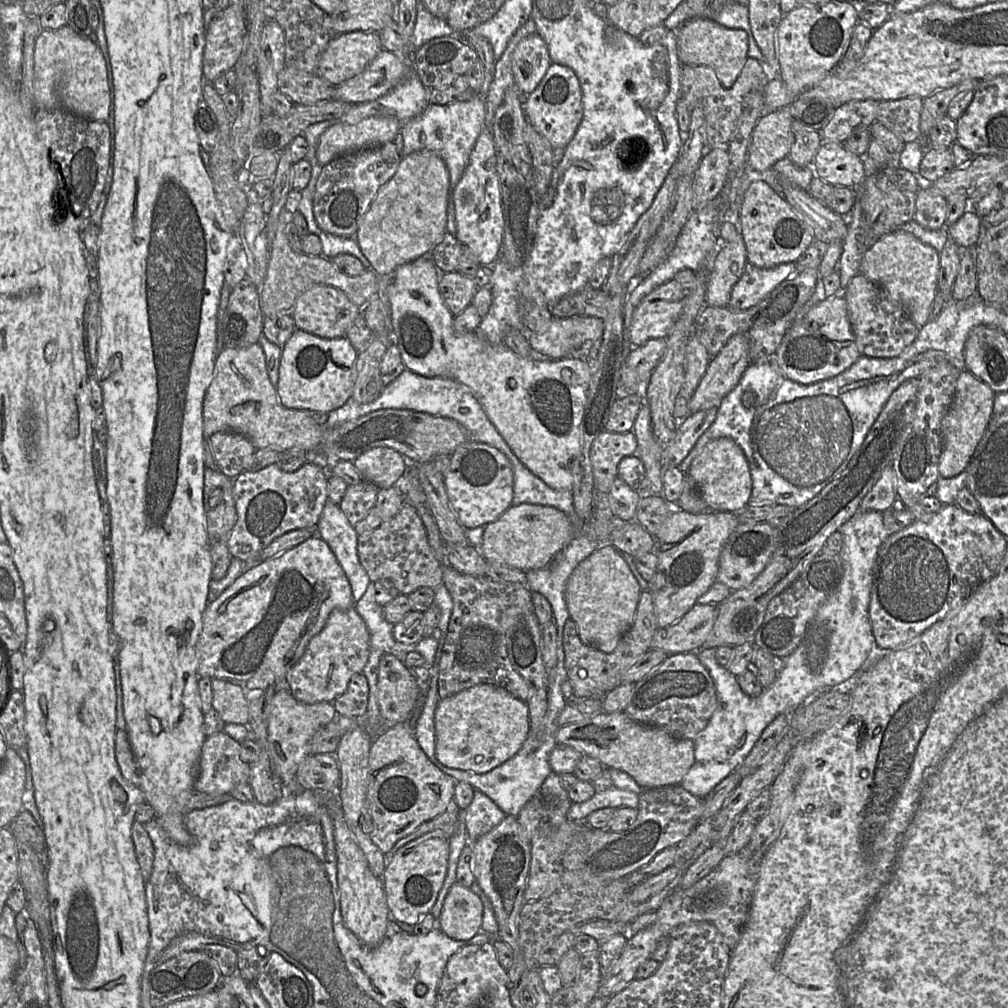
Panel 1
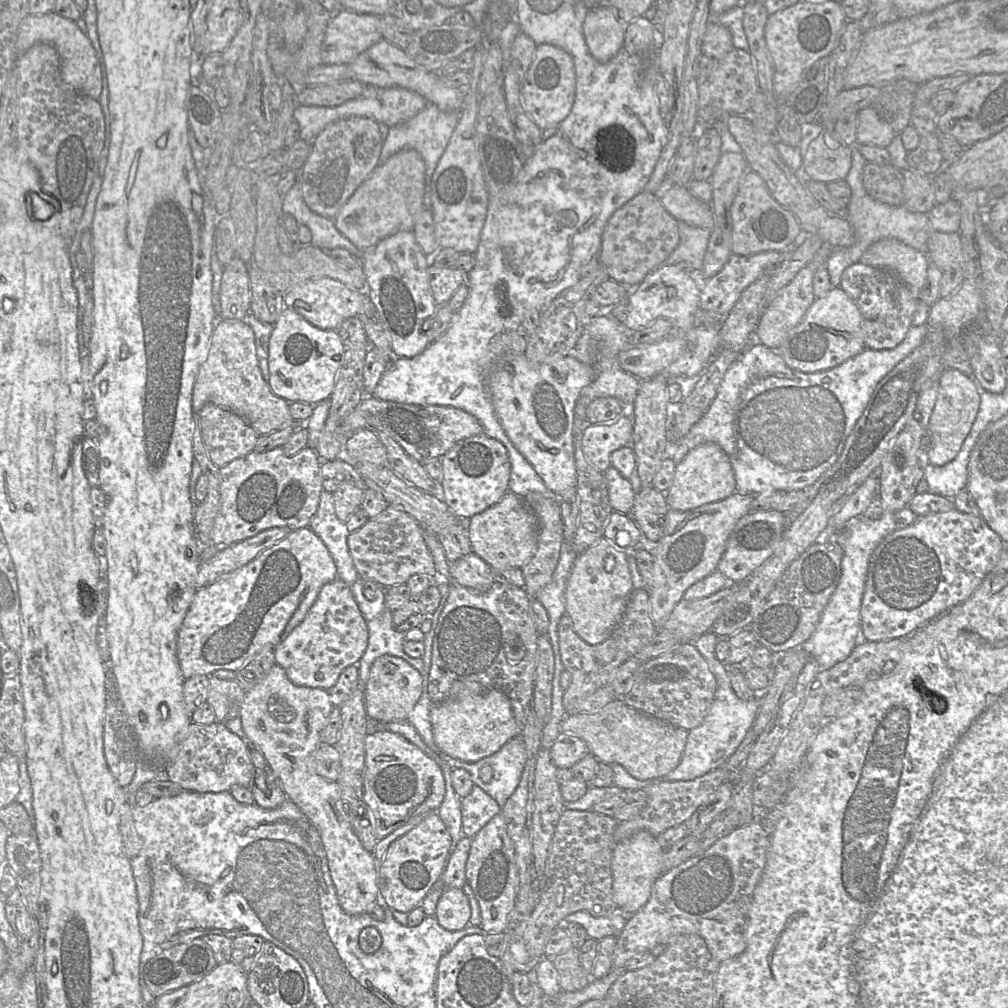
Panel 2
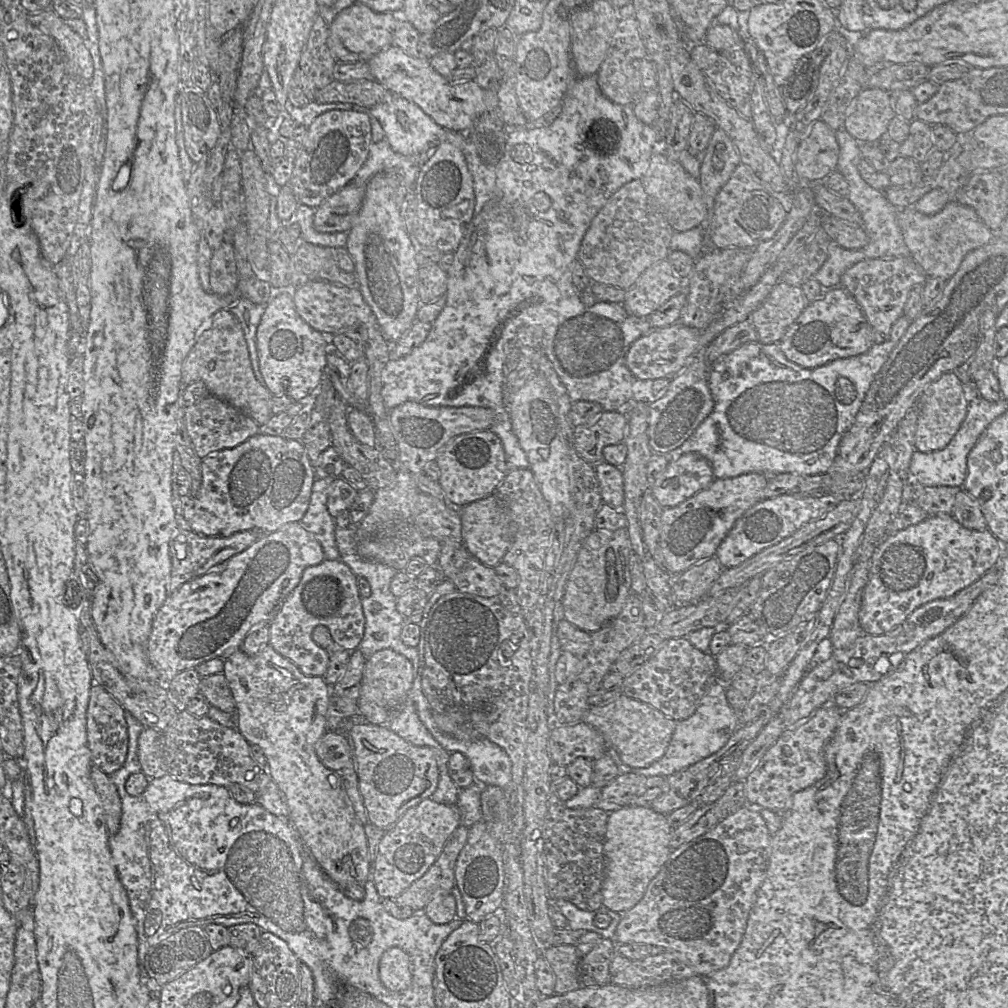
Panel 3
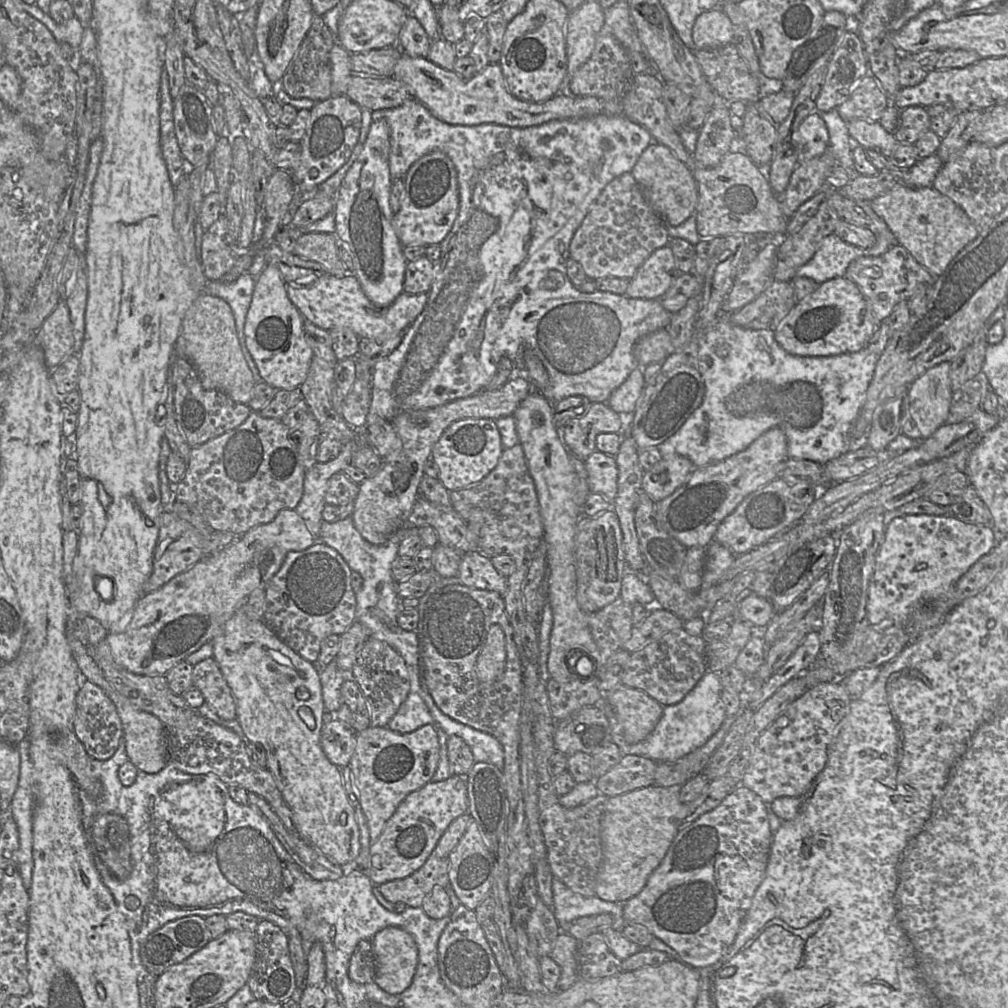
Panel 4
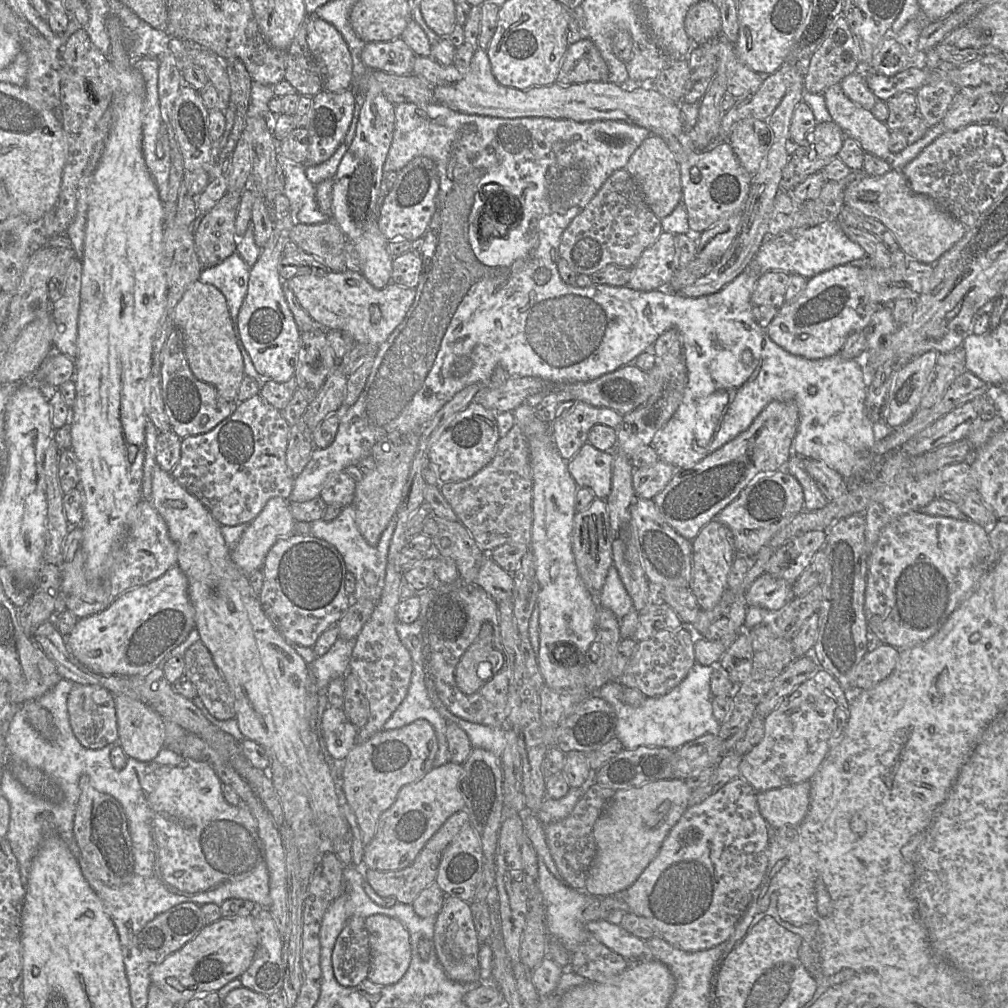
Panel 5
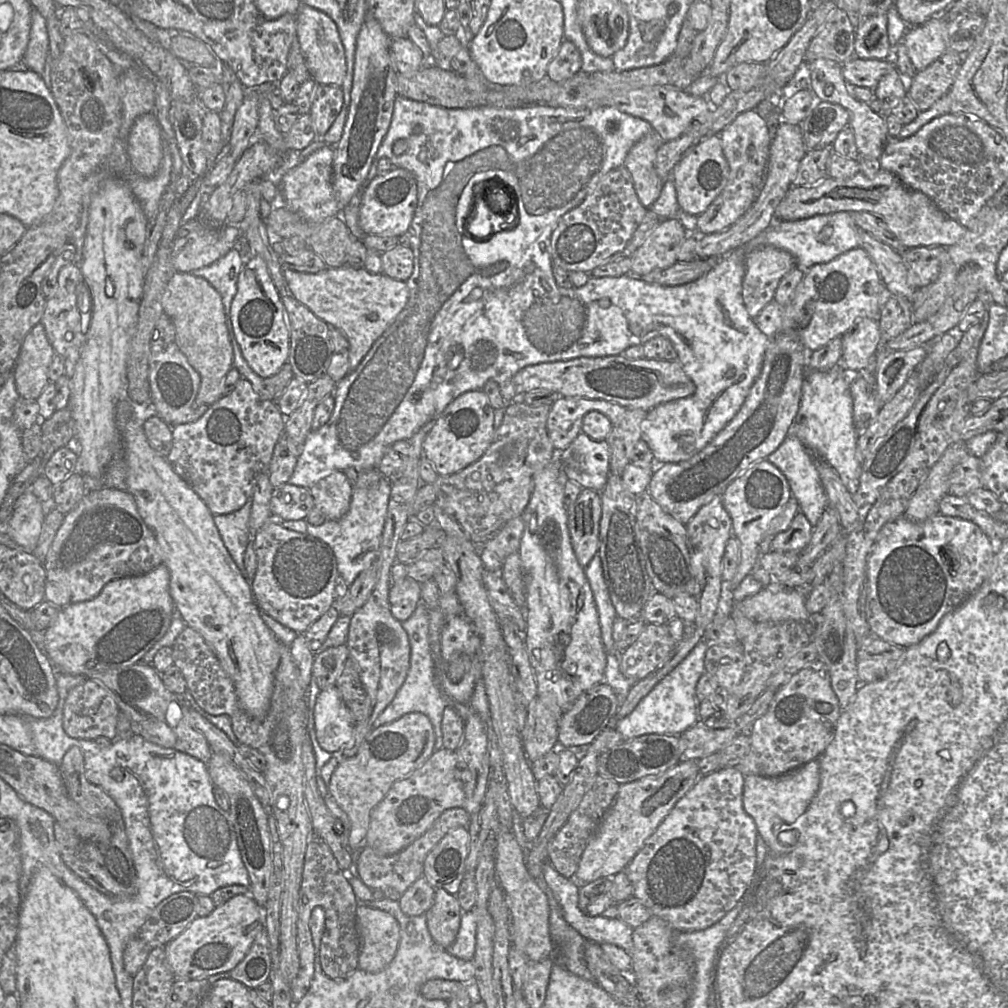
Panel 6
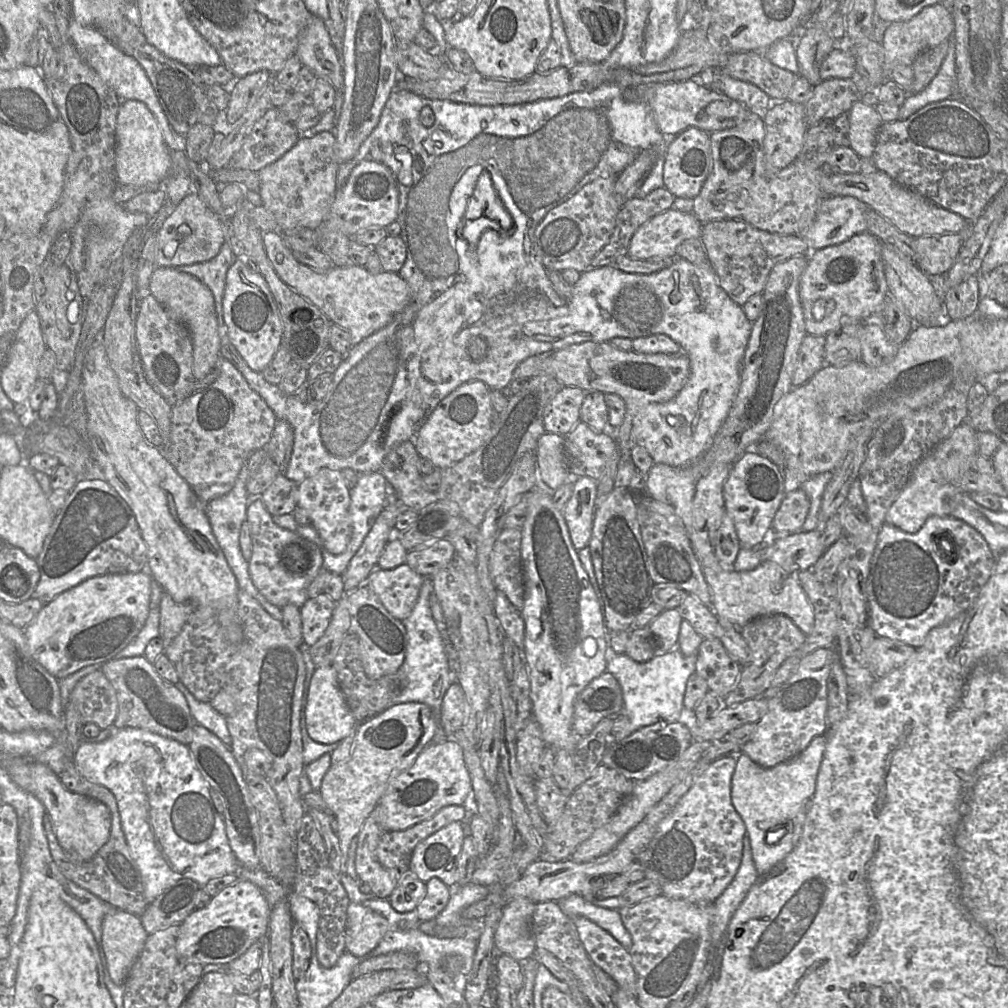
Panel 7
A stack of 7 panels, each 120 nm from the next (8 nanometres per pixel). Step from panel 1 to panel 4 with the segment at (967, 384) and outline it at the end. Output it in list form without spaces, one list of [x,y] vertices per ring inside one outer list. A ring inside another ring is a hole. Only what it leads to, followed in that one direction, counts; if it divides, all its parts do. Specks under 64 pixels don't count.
[[[942,362],[928,369],[908,386],[901,404],[901,434],[922,441],[932,436],[946,423],[953,394],[949,374],[950,363]]]

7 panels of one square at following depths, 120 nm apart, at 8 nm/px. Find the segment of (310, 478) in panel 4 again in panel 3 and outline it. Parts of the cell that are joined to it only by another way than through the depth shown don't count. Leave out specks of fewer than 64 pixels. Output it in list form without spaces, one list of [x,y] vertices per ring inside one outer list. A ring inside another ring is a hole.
[[[334,478],[315,479],[308,509],[301,520],[303,527],[320,543],[328,560],[341,558],[335,541],[337,527],[327,508],[328,495],[334,480]]]

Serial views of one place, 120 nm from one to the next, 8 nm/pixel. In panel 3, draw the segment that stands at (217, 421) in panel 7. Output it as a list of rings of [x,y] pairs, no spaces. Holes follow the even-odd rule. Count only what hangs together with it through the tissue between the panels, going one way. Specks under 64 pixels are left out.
[[[257,434],[240,445],[213,452],[202,459],[202,482],[196,493],[181,497],[181,523],[207,537],[228,537],[244,531],[272,533],[291,522],[301,522],[316,479],[305,446],[284,436]]]

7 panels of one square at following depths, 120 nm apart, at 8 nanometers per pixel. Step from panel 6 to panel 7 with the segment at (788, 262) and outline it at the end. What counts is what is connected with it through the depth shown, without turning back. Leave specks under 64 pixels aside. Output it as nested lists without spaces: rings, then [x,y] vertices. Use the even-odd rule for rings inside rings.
[[[720,219],[702,224],[701,241],[720,286],[741,307],[751,296],[763,292],[770,271],[776,264],[794,256],[810,254],[809,246],[800,235],[758,230],[740,219]]]

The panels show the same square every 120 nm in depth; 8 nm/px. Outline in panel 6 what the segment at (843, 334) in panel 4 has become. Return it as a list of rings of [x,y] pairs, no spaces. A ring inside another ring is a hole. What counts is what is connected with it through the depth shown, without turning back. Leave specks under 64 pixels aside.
[[[857,247],[829,262],[816,264],[805,270],[803,279],[789,304],[780,305],[773,300],[753,320],[768,338],[772,339],[779,334],[793,335],[801,341],[807,352],[812,352],[826,345],[832,339],[841,337],[858,320],[862,318],[877,319],[886,295],[890,294],[886,292],[873,260],[862,247]]]

